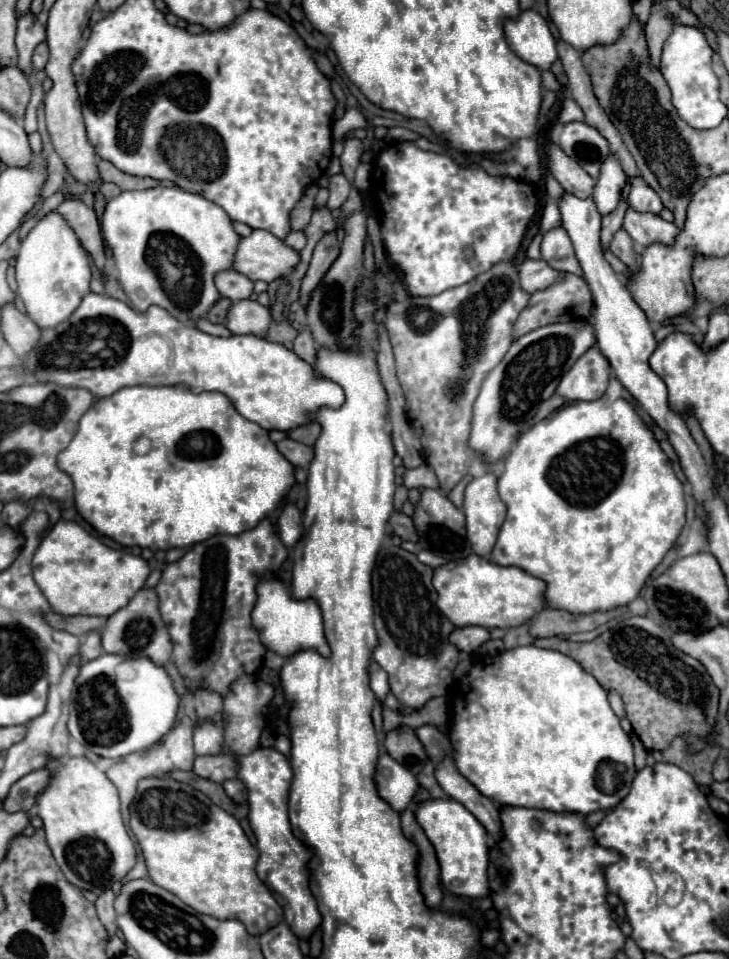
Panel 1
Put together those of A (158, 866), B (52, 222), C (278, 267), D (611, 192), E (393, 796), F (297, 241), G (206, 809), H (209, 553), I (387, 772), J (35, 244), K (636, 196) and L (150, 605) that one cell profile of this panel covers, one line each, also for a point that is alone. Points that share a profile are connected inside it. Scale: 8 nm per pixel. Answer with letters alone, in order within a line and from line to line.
A G
B J
C
D
E I
F
H
K
L

